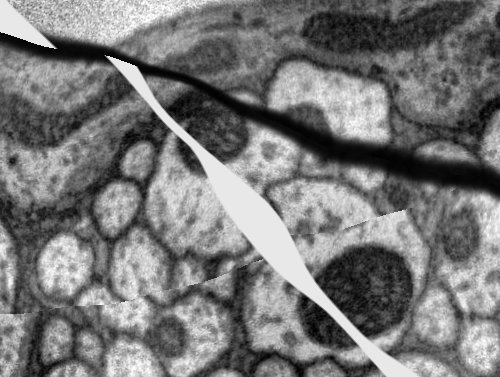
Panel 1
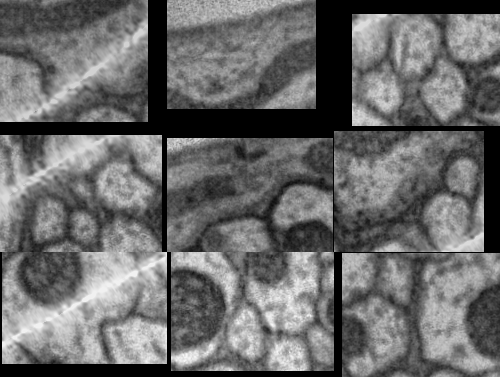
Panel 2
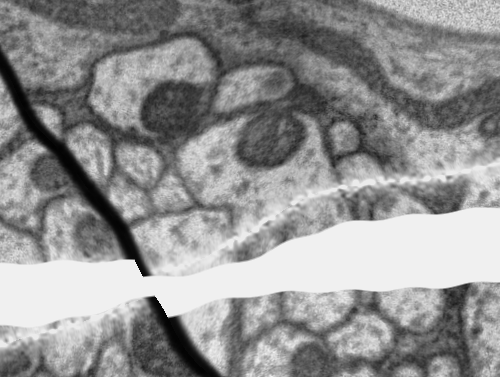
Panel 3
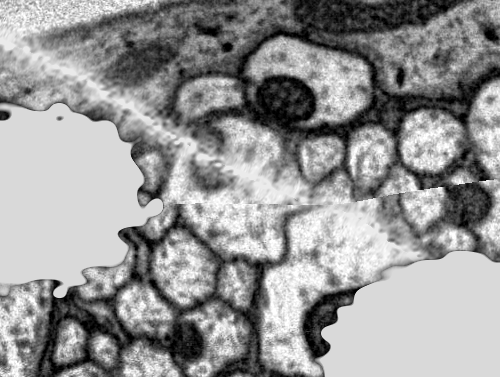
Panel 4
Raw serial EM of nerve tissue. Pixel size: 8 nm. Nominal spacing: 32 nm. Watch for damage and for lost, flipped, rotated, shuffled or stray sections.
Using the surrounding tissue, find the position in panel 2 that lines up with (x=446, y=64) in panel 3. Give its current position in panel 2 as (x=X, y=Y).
(x=198, y=62)

